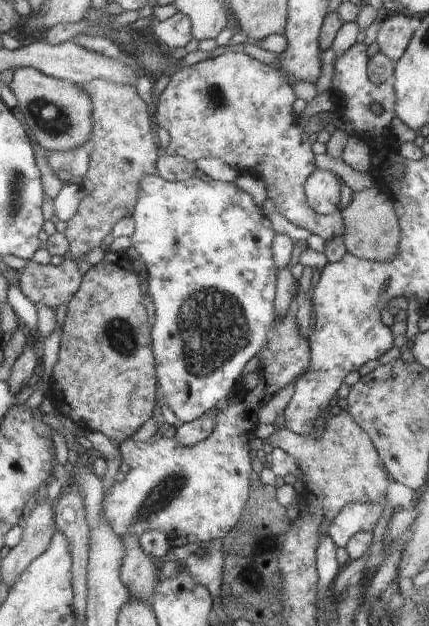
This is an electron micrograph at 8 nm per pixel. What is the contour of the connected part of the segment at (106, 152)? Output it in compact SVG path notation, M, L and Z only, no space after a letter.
M93 79L79 86L92 102L92 133L85 144L90 167L79 183L82 199L75 216L67 222L65 234L70 242L68 252L74 258L84 257L99 247L118 220L132 216L139 181L145 174L156 173L159 158L159 143L149 122L148 106L133 85Z

